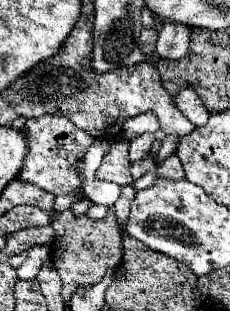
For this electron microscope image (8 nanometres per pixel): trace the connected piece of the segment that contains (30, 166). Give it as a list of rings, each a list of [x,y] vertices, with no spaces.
[[[43,115],[37,119],[29,119],[25,123],[25,131],[29,135],[27,155],[17,177],[53,195],[69,195],[77,191],[81,187],[81,177],[73,167],[83,159],[85,151],[93,143],[93,137],[87,131],[73,127],[73,123],[69,123],[67,119],[61,119],[61,115]]]

